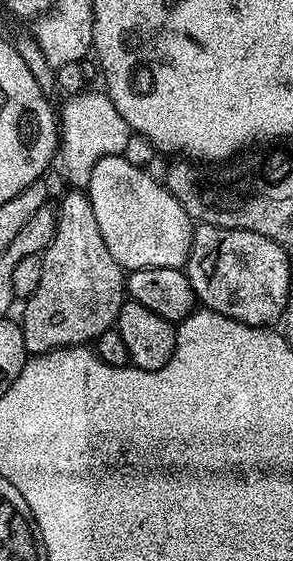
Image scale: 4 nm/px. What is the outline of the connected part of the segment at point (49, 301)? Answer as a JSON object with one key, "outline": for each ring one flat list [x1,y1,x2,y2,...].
{"outline":[[79,188,66,191,60,202,57,202,56,230,50,245,41,254,42,270,37,289,28,297,22,306,23,314,19,316,25,346,30,355,47,354,49,351,67,349,68,346,80,346,92,343,99,338,101,332,114,327,120,310,127,300,126,273,117,260,109,253,97,218,93,214,92,202,86,193]]}

